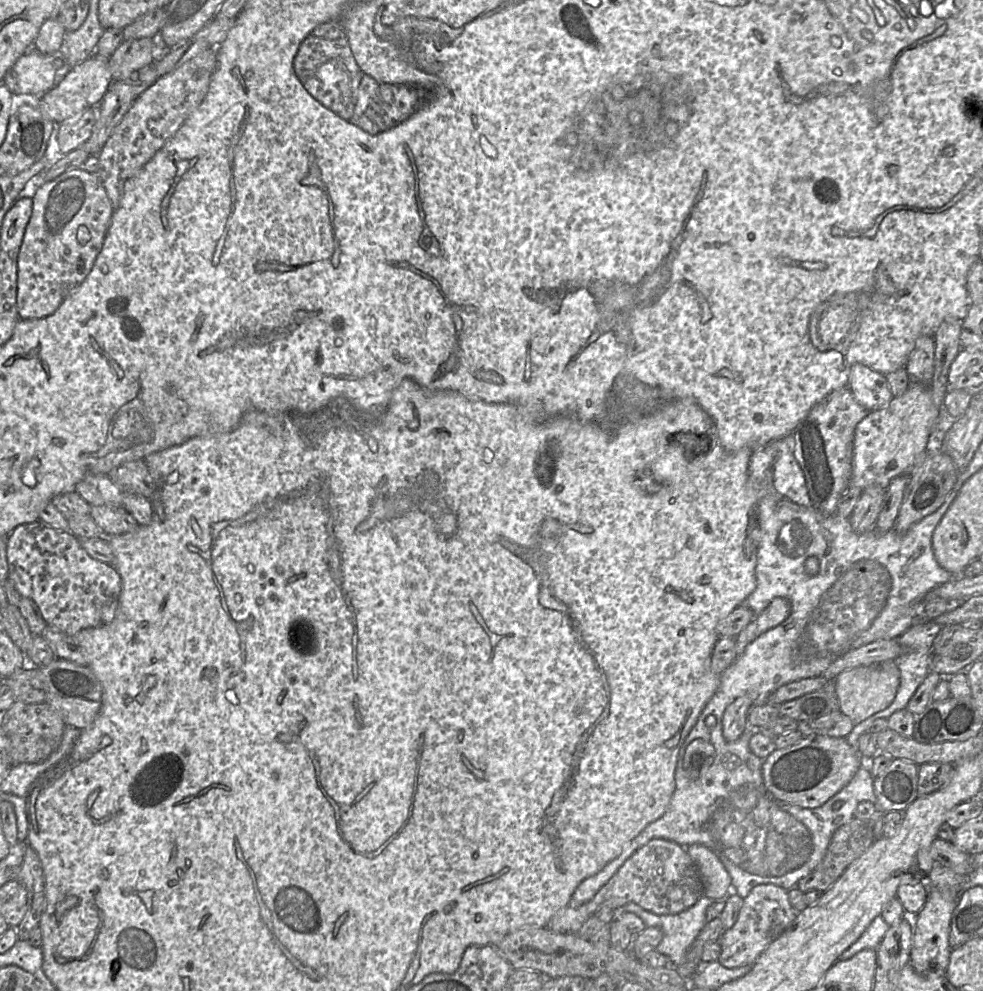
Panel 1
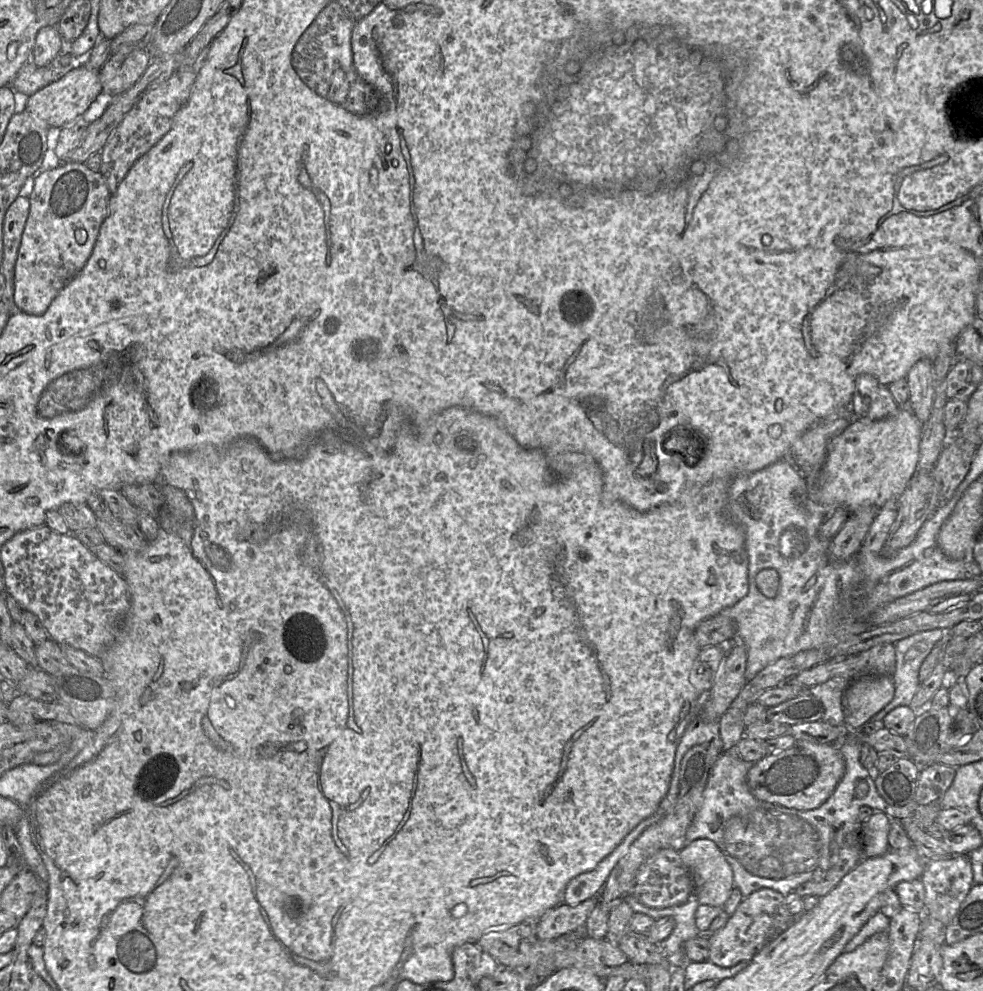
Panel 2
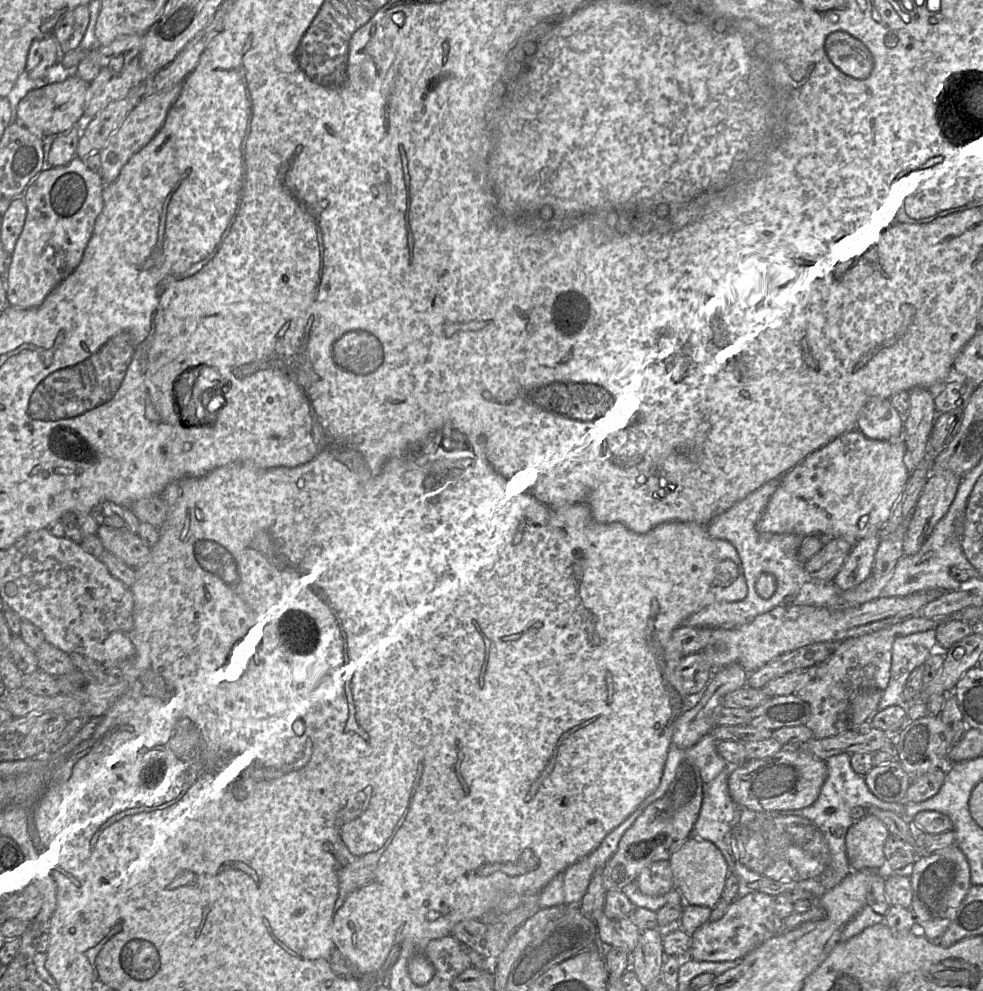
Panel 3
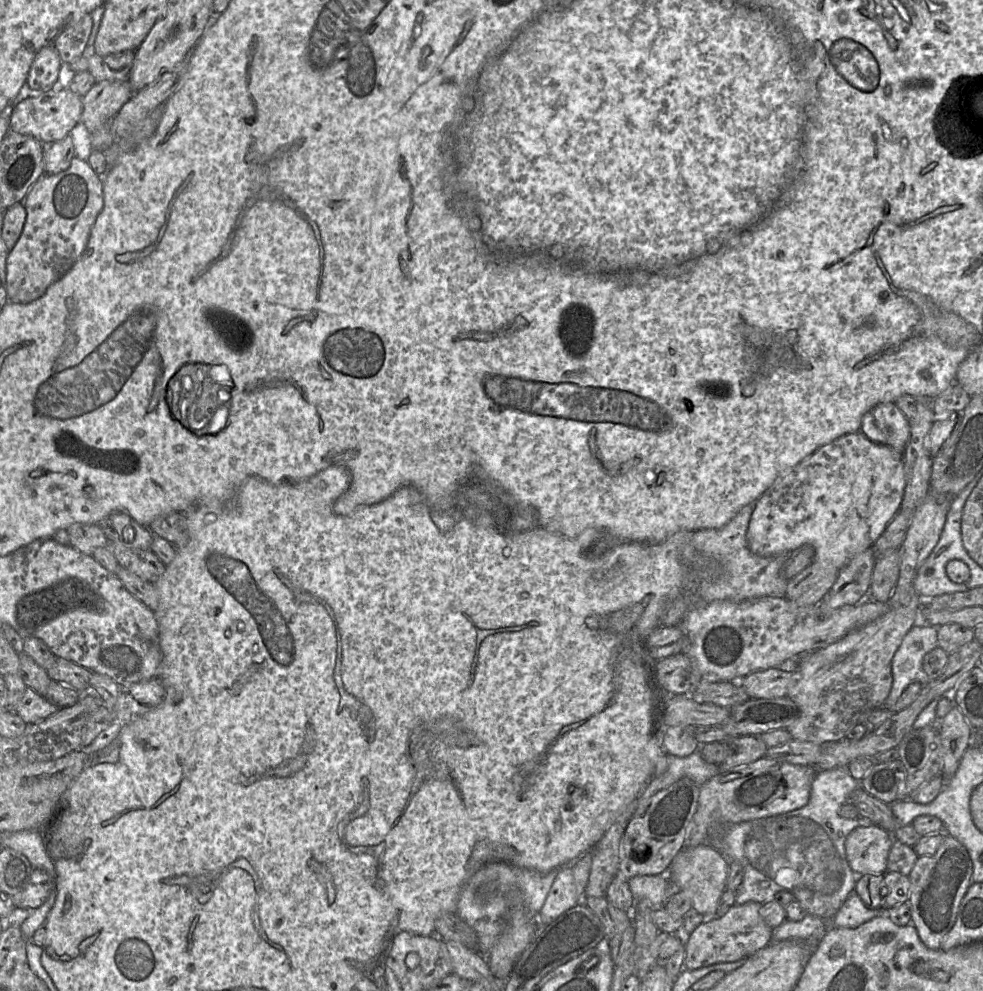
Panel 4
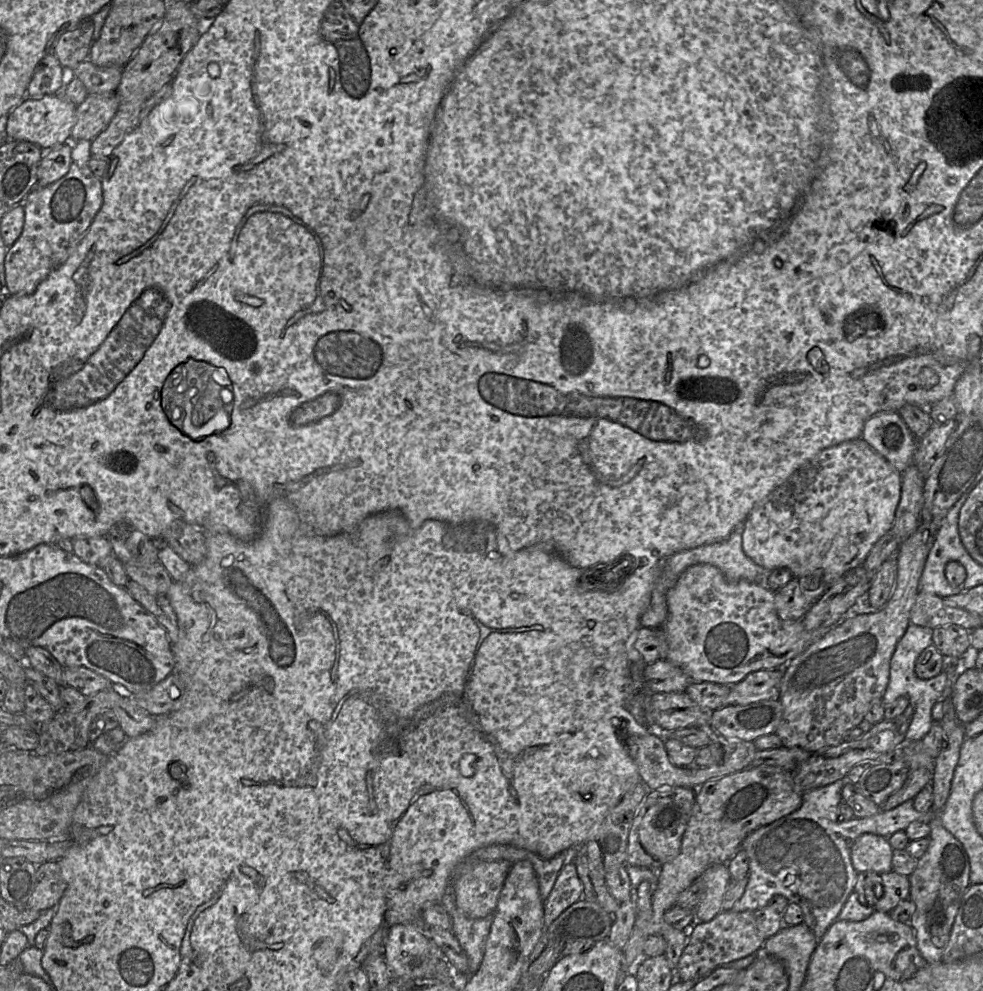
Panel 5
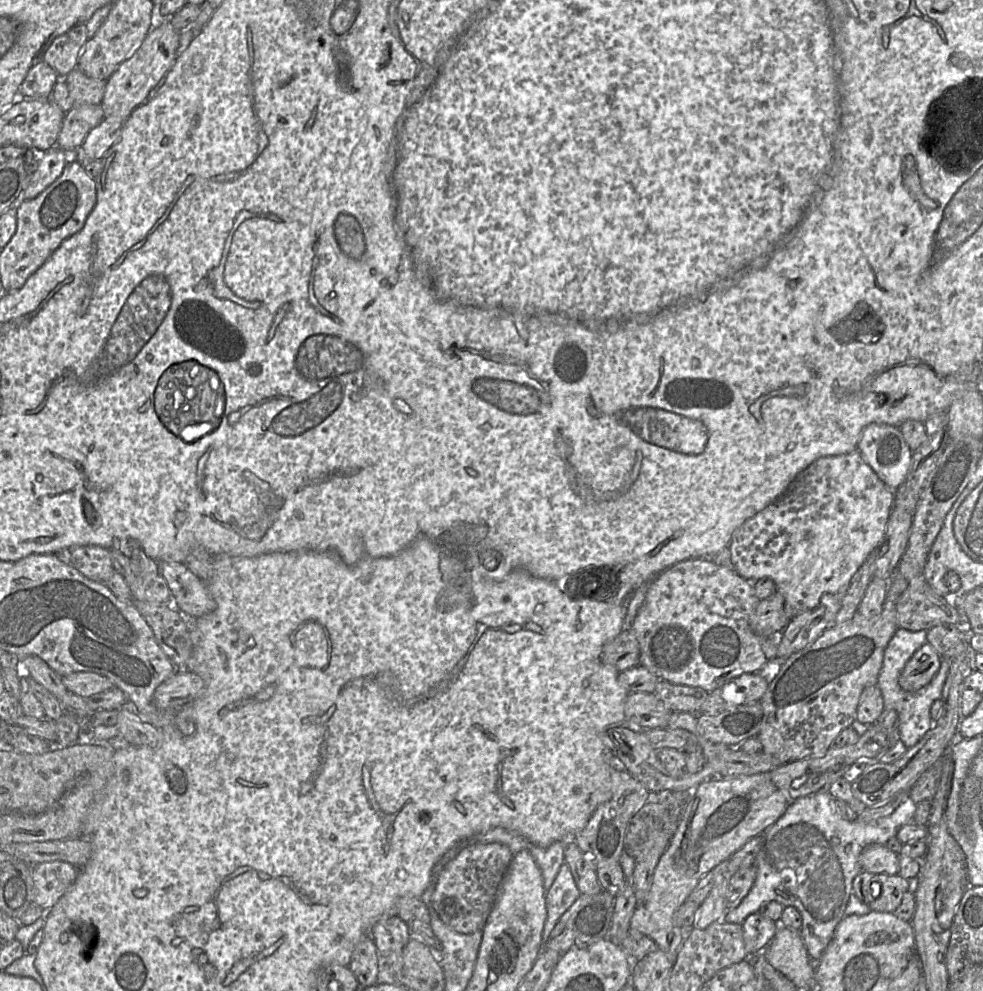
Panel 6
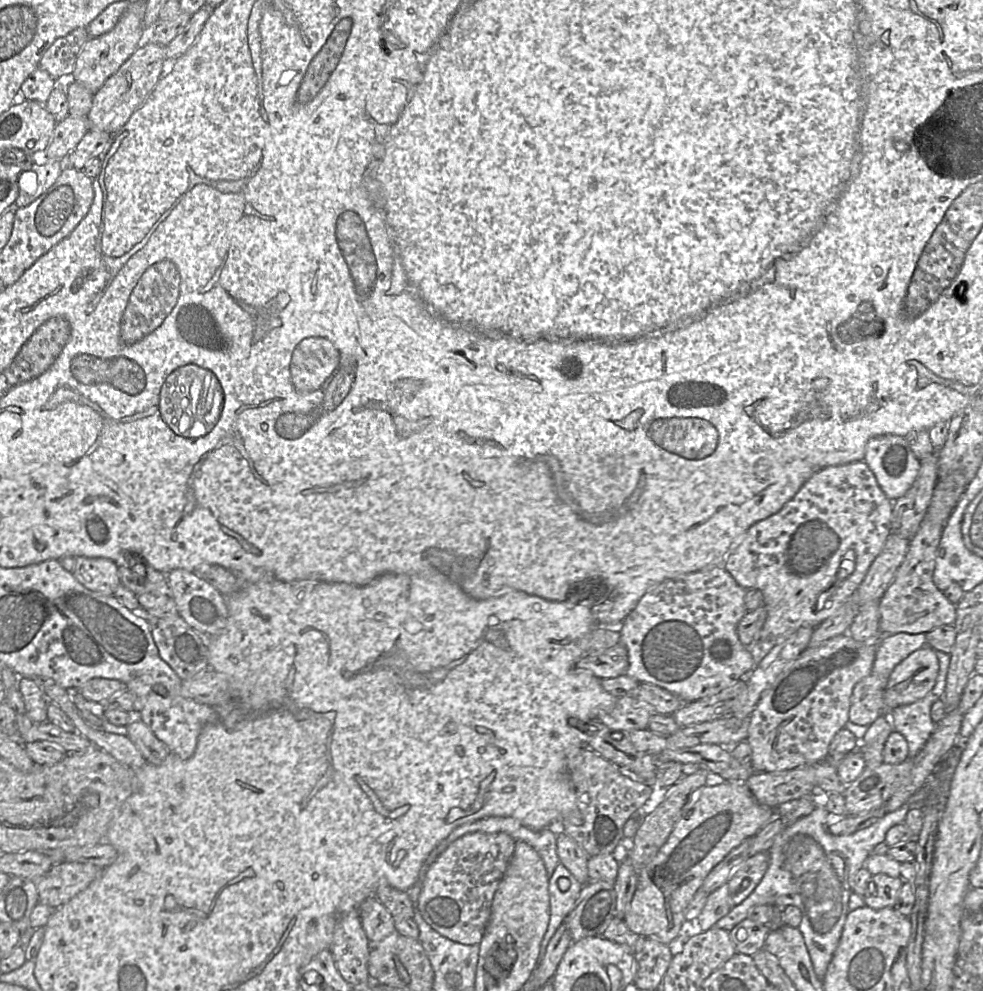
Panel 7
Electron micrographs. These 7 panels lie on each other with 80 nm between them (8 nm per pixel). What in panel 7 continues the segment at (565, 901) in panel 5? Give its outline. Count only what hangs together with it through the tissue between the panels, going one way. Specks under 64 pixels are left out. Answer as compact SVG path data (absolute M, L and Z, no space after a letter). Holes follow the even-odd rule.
M562 863L556 866L549 879L550 918L540 944L538 962L543 958L550 939L564 922L565 917L574 908L583 886ZM560 878L566 878L570 882L570 886L566 891L561 890L559 887L558 881Z

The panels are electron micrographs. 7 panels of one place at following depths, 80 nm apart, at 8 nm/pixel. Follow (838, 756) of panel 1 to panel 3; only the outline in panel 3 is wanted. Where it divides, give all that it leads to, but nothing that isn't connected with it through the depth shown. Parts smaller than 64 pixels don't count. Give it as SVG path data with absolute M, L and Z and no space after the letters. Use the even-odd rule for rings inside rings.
M783 747L771 756L732 766L728 788L732 799L742 808L758 812L797 810L811 806L817 800L826 777L826 760Z

